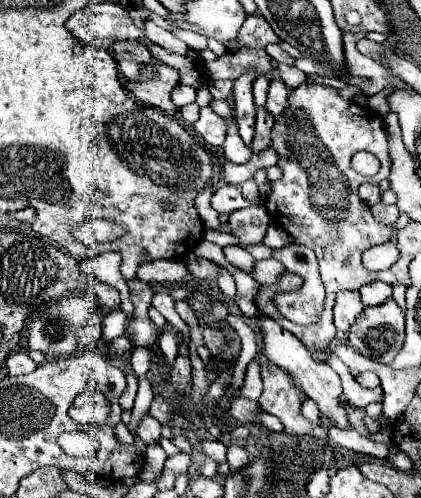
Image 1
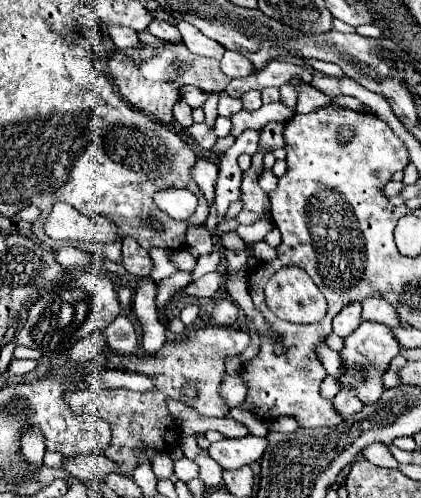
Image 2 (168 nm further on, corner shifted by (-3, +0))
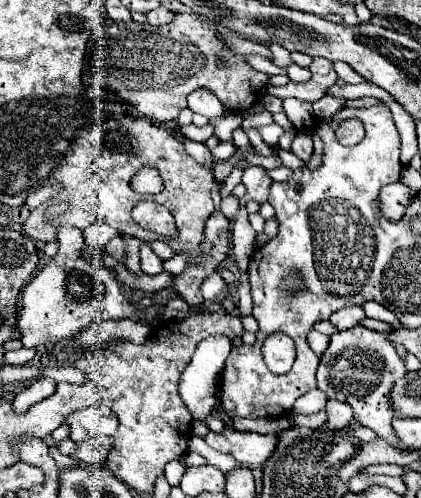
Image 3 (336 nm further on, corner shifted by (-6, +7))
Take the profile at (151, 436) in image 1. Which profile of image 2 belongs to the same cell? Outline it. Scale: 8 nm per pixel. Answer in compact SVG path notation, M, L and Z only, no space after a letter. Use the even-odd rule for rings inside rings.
M167 454L153 456L153 472L157 478L169 478L173 474L173 460Z

